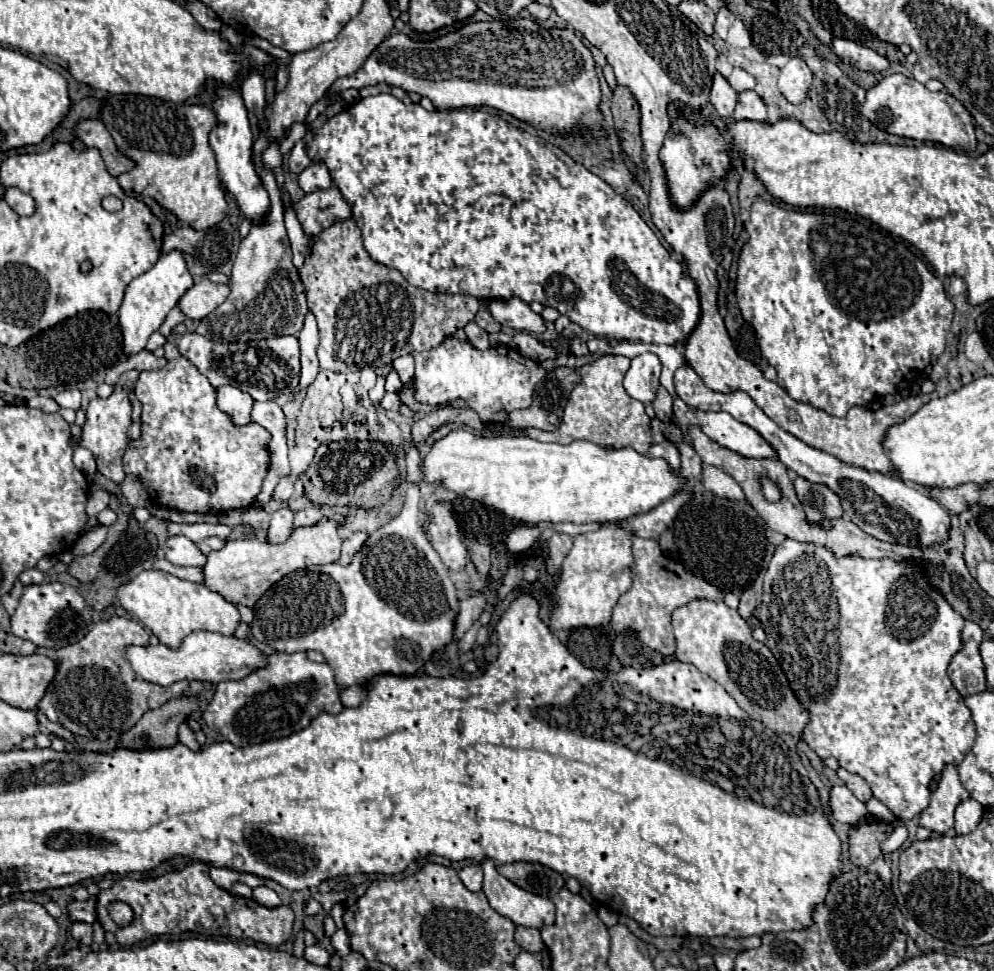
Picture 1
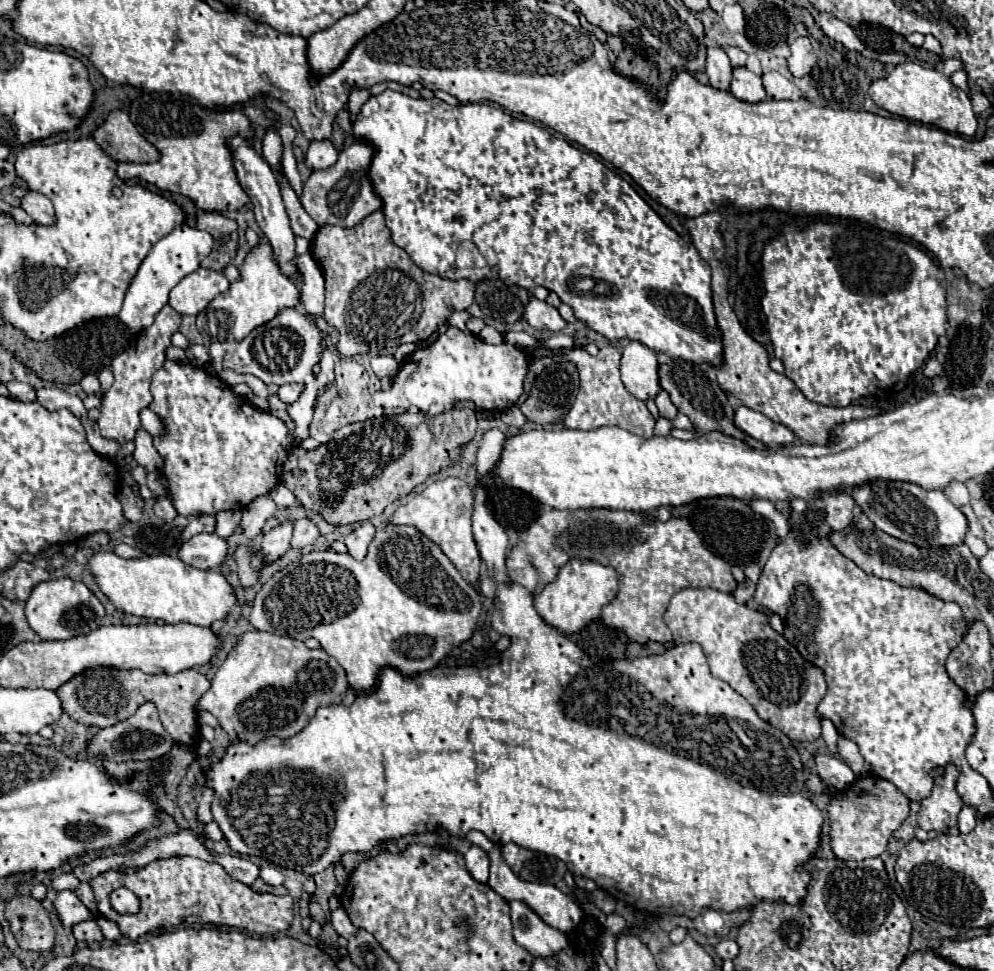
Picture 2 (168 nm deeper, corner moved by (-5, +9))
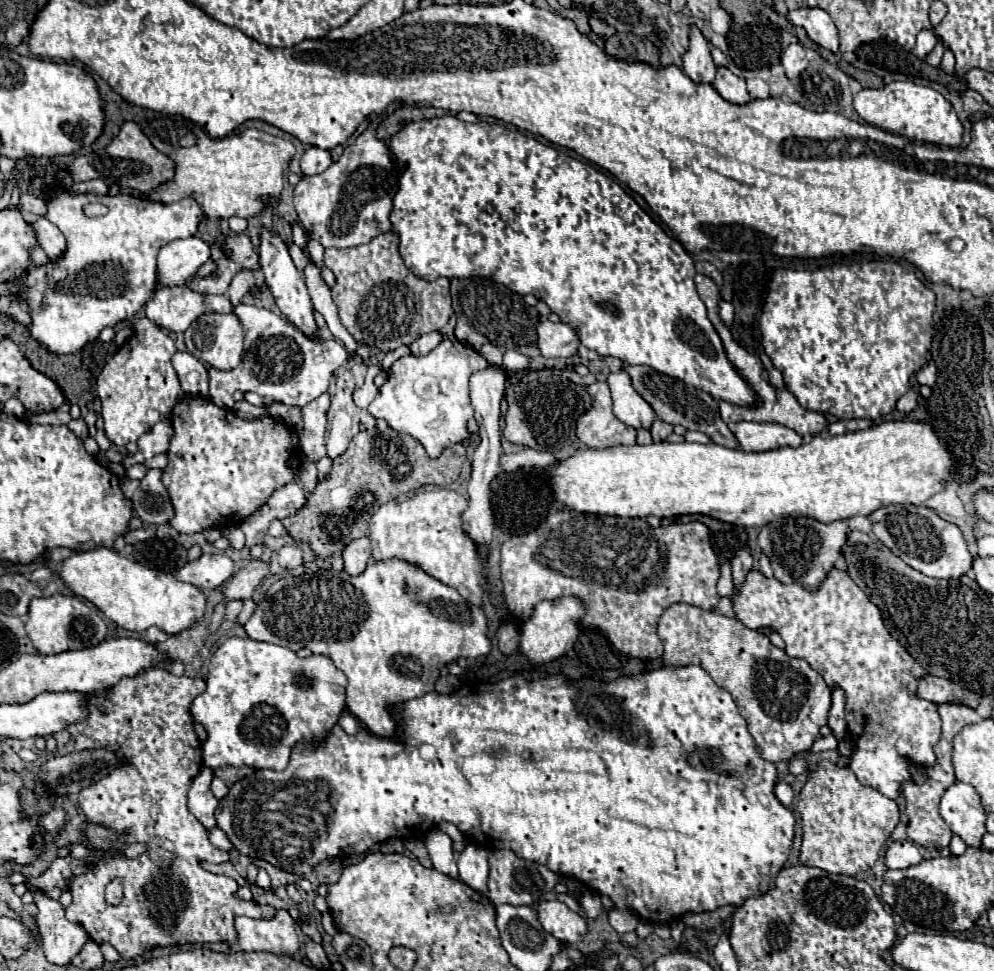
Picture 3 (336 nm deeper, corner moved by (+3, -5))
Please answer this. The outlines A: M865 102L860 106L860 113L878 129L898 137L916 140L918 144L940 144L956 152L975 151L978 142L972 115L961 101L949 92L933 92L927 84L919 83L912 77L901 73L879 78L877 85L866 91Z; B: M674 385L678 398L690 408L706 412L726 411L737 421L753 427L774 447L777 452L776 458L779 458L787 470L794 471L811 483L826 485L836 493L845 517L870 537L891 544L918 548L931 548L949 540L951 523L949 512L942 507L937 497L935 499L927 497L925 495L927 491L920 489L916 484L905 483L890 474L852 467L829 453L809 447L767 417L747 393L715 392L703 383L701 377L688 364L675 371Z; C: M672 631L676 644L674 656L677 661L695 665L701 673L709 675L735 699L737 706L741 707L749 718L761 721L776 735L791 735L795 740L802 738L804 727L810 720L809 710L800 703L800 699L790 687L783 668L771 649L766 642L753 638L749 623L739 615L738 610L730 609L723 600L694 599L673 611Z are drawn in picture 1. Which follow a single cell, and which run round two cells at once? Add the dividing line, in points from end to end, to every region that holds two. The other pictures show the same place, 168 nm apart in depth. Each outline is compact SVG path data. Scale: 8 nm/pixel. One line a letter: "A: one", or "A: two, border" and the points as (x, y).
A: one
B: one
C: one

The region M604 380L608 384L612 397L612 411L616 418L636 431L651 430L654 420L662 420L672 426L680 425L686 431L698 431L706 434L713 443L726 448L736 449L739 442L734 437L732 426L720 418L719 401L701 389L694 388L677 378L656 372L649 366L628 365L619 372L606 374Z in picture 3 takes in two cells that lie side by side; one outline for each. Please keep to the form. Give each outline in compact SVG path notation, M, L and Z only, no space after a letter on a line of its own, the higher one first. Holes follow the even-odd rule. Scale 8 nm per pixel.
M628 365L623 370L630 375L634 390L652 406L657 419L672 426L683 426L686 431L702 432L711 438L713 443L721 444L726 448L736 449L739 445L734 437L732 426L727 425L720 418L719 401L710 394L689 386L677 378L670 378L666 374L656 372L649 366Z
M624 370L606 374L604 380L608 384L612 397L612 411L616 418L636 431L651 430L657 419L652 406L636 392L630 375Z

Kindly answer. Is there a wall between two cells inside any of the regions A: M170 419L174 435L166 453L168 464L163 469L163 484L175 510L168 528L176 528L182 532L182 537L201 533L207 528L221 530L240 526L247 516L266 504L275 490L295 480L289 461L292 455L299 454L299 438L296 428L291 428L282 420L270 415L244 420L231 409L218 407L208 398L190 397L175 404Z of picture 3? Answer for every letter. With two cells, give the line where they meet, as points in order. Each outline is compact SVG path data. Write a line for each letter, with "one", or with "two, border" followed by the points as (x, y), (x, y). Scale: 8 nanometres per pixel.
A: one

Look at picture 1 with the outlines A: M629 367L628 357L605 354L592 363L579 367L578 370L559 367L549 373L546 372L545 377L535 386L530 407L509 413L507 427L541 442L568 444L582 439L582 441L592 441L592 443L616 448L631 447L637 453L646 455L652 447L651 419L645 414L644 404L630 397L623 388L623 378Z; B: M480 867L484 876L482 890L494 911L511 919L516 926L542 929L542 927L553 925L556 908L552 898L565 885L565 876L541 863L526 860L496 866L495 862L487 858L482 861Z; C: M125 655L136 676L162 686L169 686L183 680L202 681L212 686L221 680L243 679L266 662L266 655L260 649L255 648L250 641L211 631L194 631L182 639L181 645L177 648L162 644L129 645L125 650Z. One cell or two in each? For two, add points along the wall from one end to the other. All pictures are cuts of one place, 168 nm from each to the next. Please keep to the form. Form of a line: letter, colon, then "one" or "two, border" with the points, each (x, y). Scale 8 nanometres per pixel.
A: two, border (578, 370), (580, 381), (569, 393), (559, 424), (553, 430), (531, 426), (519, 431)
B: two, border (497, 866), (496, 869), (501, 874), (518, 886), (534, 894), (551, 898)
C: one

